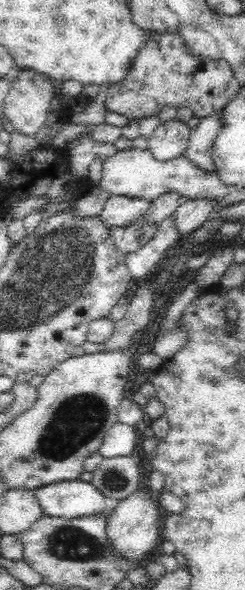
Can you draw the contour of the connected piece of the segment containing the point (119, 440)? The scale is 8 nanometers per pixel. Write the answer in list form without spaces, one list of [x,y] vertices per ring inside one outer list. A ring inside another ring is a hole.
[[[120,422],[104,432],[104,437],[97,454],[104,459],[130,457],[136,446],[134,428]]]

